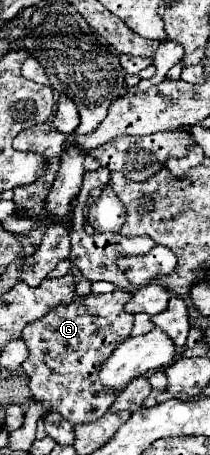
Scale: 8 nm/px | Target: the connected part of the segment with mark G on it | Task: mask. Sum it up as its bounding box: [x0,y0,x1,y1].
[22,288,134,426]

